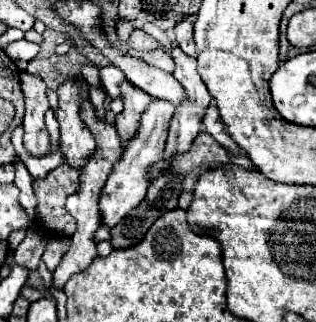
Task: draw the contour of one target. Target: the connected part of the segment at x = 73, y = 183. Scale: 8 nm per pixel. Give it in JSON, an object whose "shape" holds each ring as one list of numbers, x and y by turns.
{"shape":[[59,165,41,179,33,179,33,193,37,197,35,215,43,229,57,237,71,237,77,229,73,217,65,211,65,199,81,185,81,169]]}

